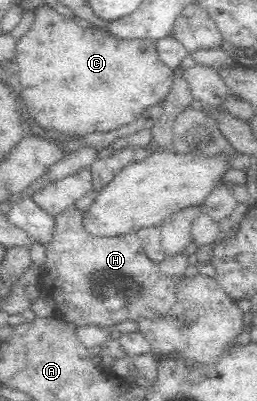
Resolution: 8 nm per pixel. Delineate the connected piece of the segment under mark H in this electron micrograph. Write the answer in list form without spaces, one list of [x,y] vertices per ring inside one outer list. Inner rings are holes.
[[[72,205],[57,214],[54,238],[52,242],[45,245],[46,259],[41,268],[43,291],[55,300],[58,312],[62,312],[63,318],[76,326],[92,324],[108,328],[115,328],[124,320],[166,314],[170,306],[176,302],[177,283],[174,283],[171,277],[162,274],[159,263],[146,256],[137,233],[132,232],[114,237],[90,235],[84,227],[86,213],[87,211],[78,210]]]

